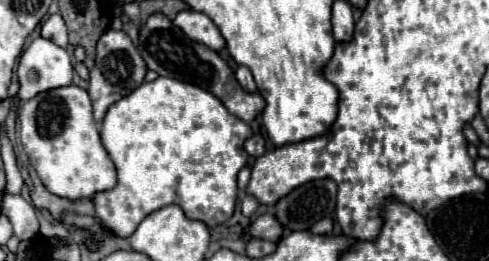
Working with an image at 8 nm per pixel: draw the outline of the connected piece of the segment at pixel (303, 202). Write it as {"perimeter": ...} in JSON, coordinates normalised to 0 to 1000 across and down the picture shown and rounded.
{"perimeter":[[[656,686],[624,701],[575,755],[558,793],[562,839],[583,885],[632,885],[661,831],[677,831],[689,793],[689,701]]]}

